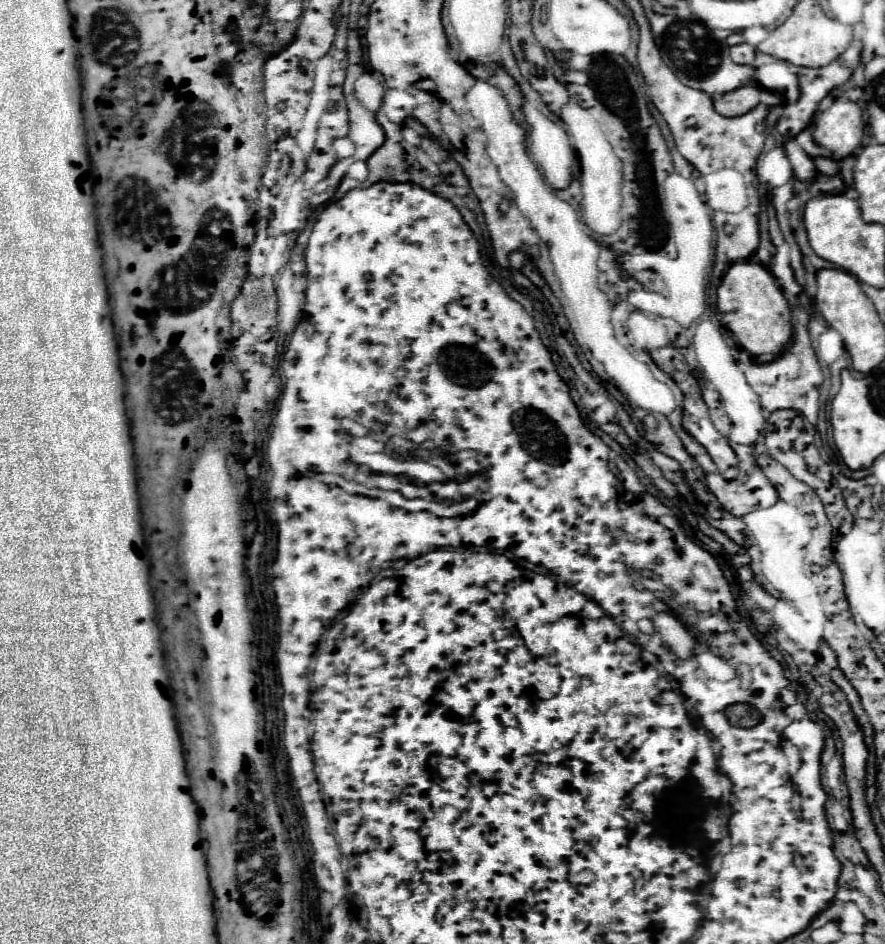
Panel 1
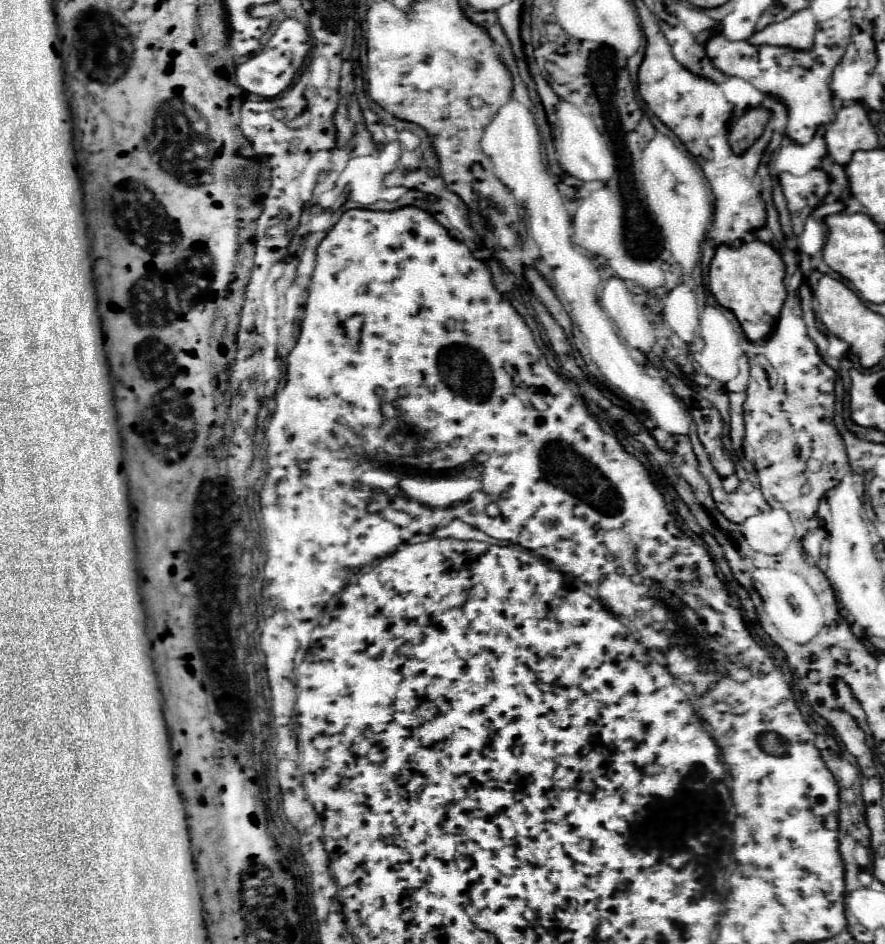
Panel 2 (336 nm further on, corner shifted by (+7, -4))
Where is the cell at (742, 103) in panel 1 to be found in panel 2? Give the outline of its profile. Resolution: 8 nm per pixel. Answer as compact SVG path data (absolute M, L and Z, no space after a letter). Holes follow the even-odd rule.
M763 107L747 109L737 119L737 123L733 125L733 129L729 131L731 149L737 155L743 155L763 135L763 129L765 129L767 121L769 121L769 111L765 111Z

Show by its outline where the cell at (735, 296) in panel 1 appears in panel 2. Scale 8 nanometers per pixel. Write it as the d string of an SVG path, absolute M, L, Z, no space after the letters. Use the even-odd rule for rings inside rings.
M753 239L737 249L729 245L717 247L709 271L709 289L719 305L735 313L747 339L757 341L771 333L775 325L775 315L779 315L777 311L781 311L785 303L787 289L783 285L783 279L785 263L781 259L781 253L777 253L775 247L769 243Z

